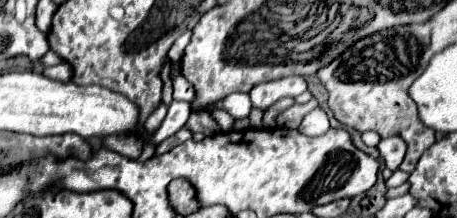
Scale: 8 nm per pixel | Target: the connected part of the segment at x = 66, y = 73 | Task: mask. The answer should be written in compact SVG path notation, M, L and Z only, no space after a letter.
M68 65L68 67L46 67L46 69L44 69L44 75L66 83L66 81L72 81L74 71L72 71L72 67L70 67L70 65Z

